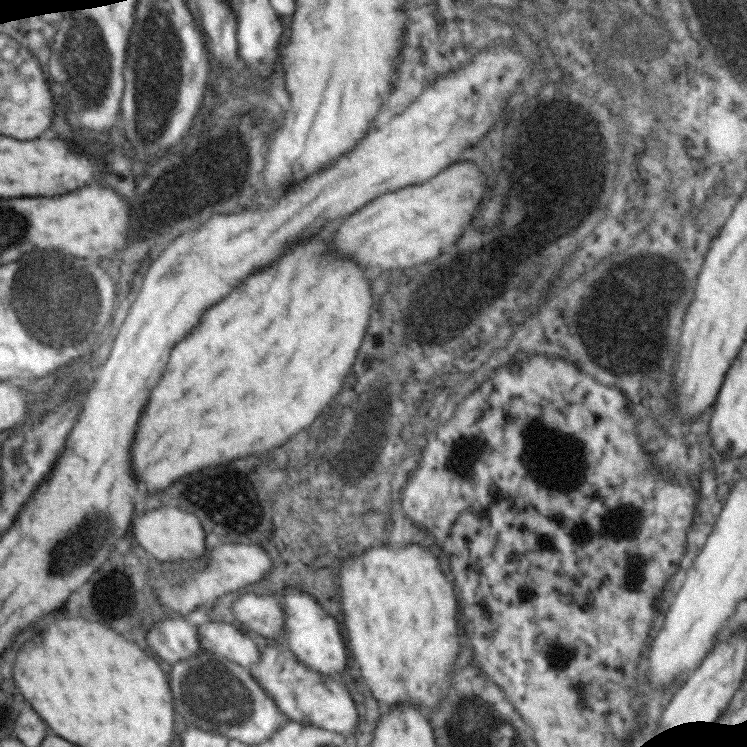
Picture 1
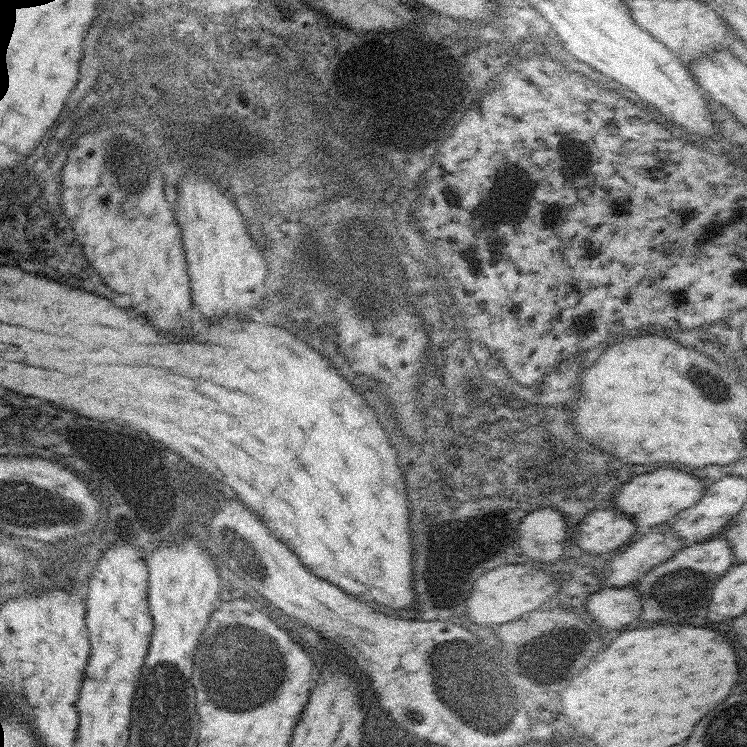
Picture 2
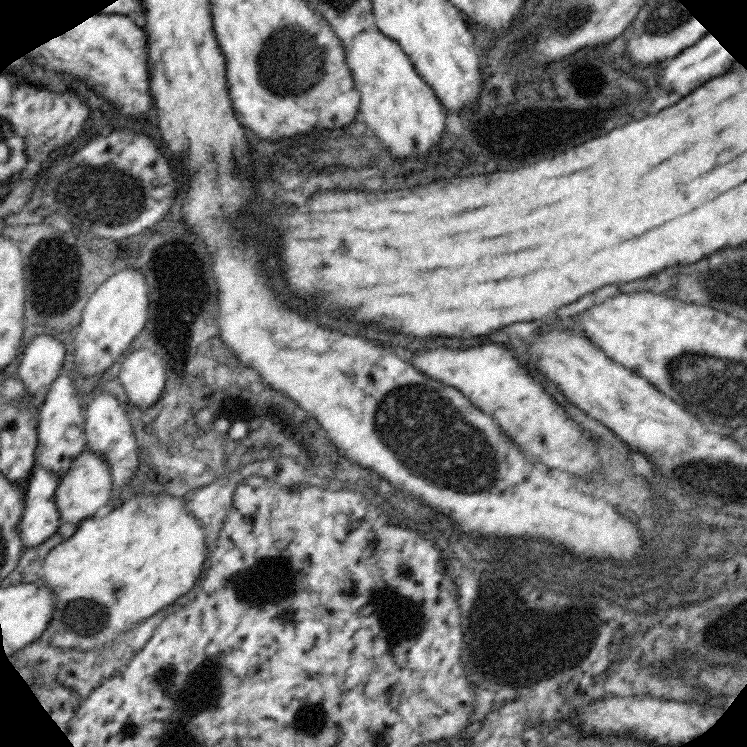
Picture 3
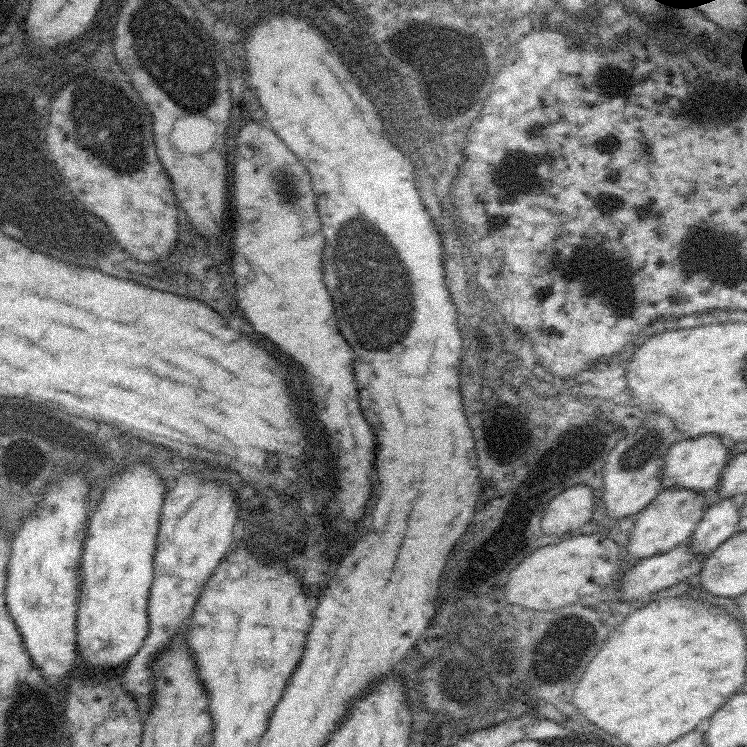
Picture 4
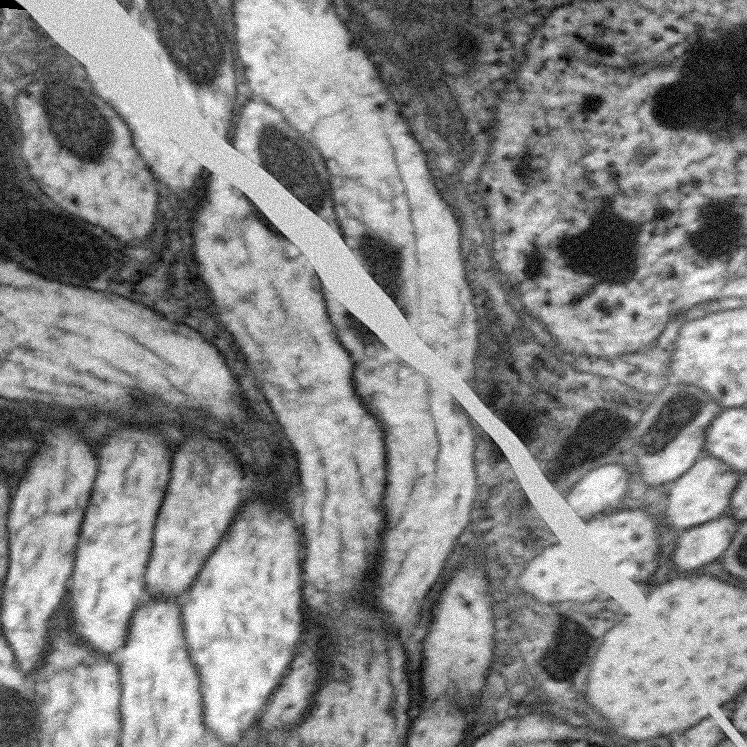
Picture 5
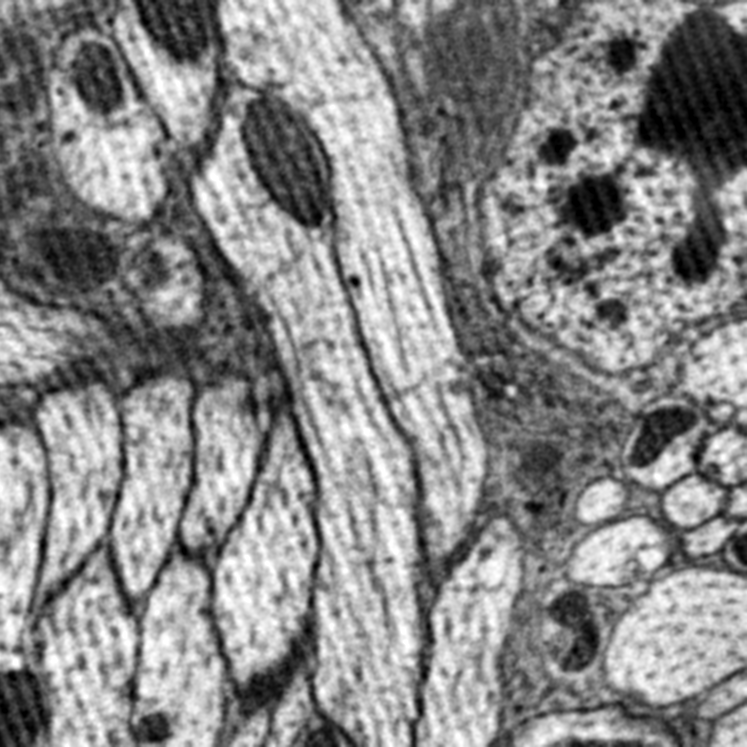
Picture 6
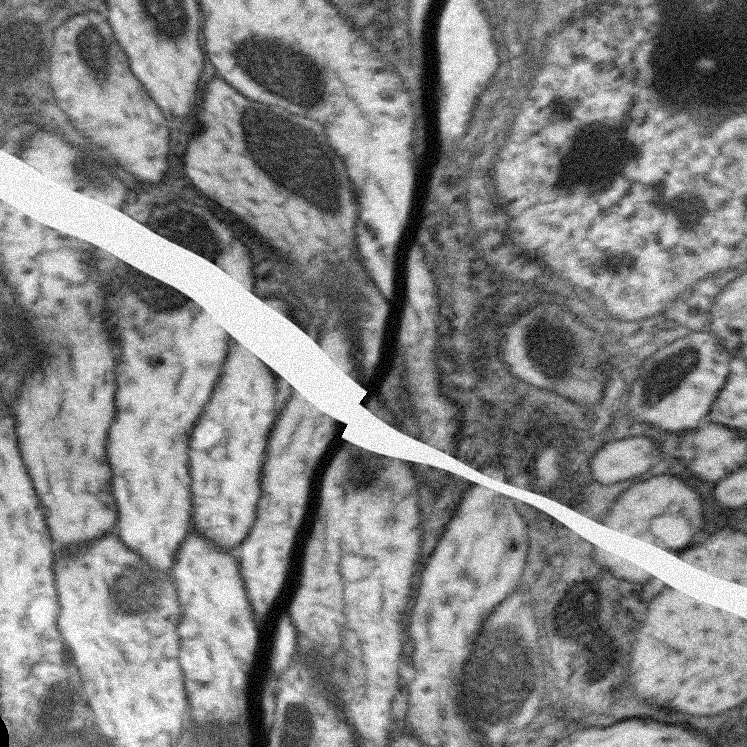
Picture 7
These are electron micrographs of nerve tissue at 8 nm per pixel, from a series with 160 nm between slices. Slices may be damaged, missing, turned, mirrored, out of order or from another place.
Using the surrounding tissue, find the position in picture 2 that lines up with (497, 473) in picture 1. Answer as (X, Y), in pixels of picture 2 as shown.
(504, 277)

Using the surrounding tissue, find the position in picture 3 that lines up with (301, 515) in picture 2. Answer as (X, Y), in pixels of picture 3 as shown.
(345, 221)

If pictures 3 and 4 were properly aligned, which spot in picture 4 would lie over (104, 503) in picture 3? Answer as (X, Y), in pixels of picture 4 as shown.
(663, 449)

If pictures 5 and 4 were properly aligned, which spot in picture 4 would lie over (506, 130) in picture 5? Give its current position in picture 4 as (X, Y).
(496, 139)

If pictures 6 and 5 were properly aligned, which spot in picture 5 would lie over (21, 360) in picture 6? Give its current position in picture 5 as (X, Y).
(6, 354)

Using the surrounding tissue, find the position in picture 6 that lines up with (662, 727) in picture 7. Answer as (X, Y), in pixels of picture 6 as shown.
(644, 704)

